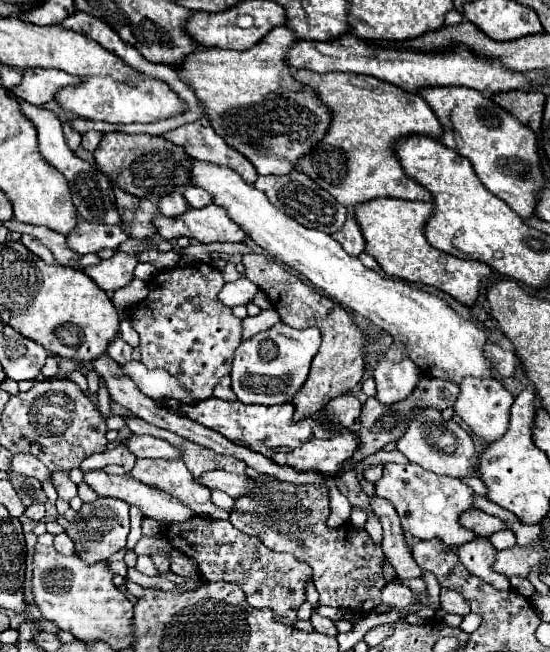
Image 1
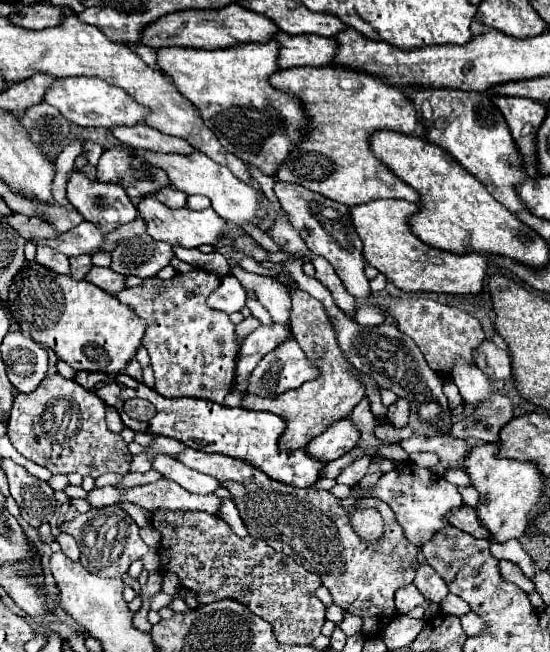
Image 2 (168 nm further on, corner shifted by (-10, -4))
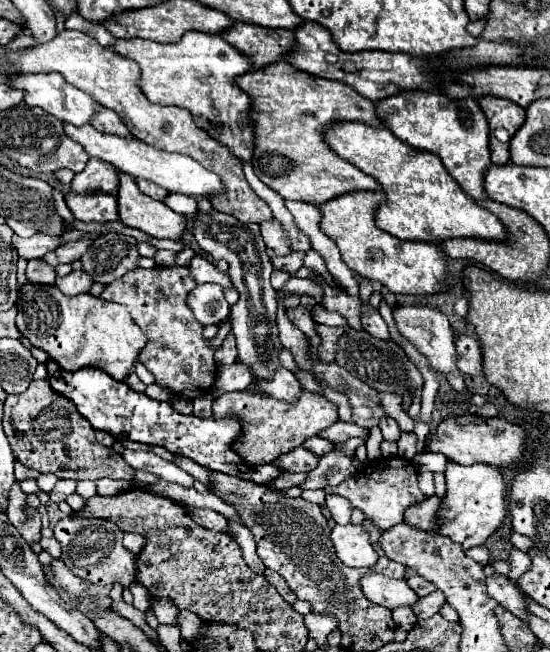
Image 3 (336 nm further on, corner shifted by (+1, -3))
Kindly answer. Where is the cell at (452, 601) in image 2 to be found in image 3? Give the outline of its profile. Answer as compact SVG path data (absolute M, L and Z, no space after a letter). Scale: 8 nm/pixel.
M436 590L436 592L428 594L428 596L418 598L418 600L412 604L412 612L416 614L418 620L428 620L430 616L434 616L434 614L440 610L440 606L442 606L444 602L446 602L444 594L442 594L440 590Z

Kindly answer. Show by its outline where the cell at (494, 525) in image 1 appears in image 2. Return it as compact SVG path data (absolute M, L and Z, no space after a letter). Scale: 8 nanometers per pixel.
M459 507L457 511L453 511L453 515L449 515L449 523L473 537L483 537L483 539L491 539L491 533L487 531L487 527L483 527L483 523L477 517L477 511L473 507Z

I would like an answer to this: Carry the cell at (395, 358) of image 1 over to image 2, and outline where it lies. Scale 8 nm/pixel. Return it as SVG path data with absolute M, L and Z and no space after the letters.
M399 397L393 405L389 405L389 409L387 409L387 421L393 427L405 427L407 419L409 419L409 403L407 403L407 399Z

